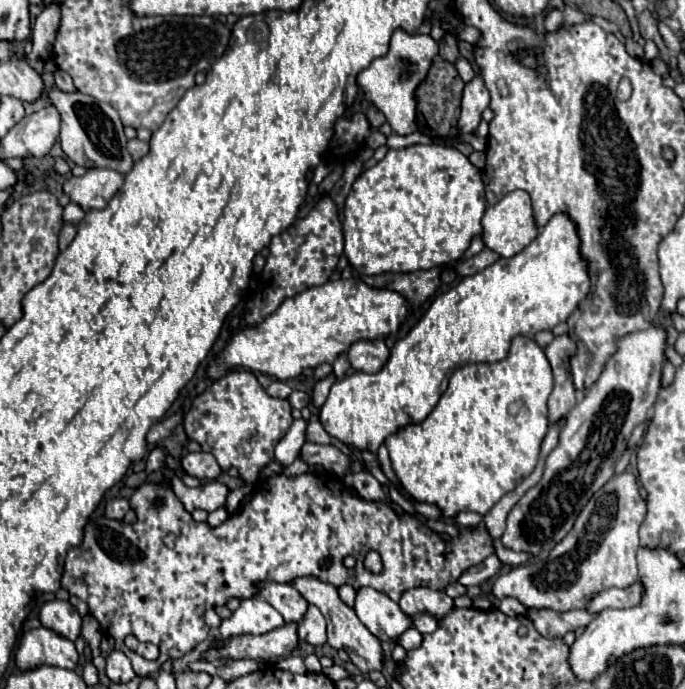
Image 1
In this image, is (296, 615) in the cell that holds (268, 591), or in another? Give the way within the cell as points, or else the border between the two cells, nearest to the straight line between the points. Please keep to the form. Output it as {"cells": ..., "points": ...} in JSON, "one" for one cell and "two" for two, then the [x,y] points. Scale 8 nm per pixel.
{"cells":"one","points":[[293,614]]}

